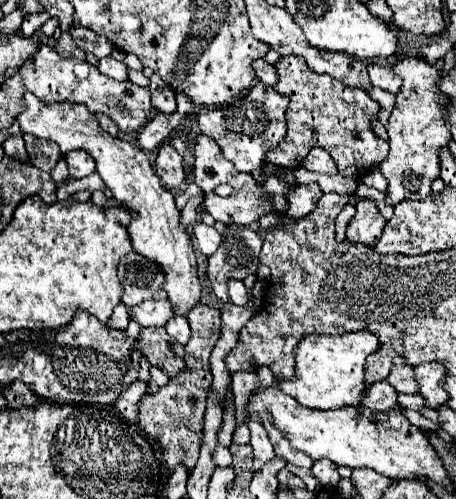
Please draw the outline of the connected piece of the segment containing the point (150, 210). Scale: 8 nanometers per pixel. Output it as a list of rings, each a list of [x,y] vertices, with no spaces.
[[[24,94],[24,112],[18,116],[22,132],[34,134],[36,138],[56,142],[62,154],[70,150],[86,150],[96,160],[96,172],[104,180],[104,184],[112,190],[112,196],[120,200],[126,208],[136,212],[138,216],[130,222],[128,234],[132,238],[132,246],[138,254],[156,260],[166,274],[164,290],[168,292],[168,300],[174,306],[174,312],[186,316],[200,302],[200,282],[196,272],[196,254],[192,248],[190,234],[180,228],[180,212],[174,206],[174,196],[160,184],[160,178],[154,174],[148,156],[134,144],[112,138],[100,126],[94,114],[86,110],[84,104],[74,102],[56,102],[44,104],[34,94]]]

